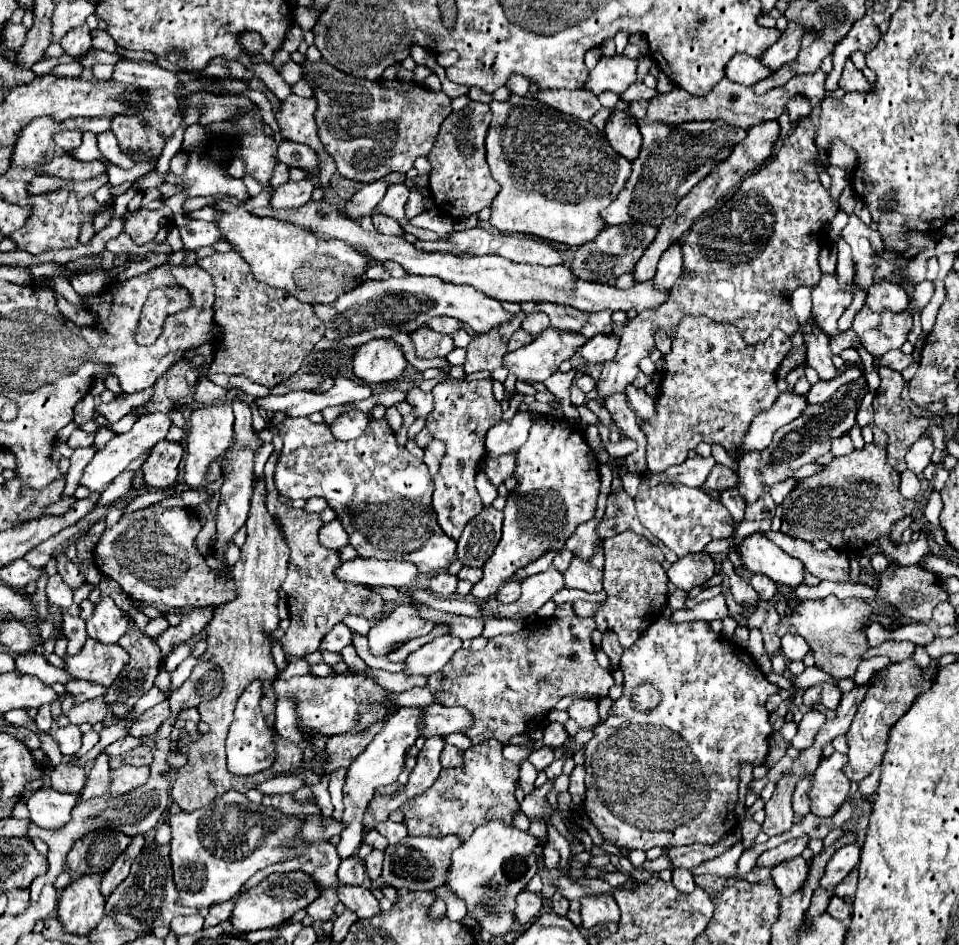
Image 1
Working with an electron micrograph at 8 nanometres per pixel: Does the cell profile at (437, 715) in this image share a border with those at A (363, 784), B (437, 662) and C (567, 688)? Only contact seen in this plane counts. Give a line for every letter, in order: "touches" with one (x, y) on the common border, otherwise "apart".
A: touches (422, 723)
B: apart
C: touches (464, 708)

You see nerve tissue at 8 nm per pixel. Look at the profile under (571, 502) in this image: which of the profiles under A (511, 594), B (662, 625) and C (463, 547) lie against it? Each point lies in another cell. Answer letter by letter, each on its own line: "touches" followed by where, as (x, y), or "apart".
A: touches (502, 585)
B: apart
C: touches (498, 541)

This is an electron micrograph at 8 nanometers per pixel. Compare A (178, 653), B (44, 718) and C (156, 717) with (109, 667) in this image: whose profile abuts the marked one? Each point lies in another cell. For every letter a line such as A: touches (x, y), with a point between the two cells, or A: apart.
A: apart
B: apart
C: apart

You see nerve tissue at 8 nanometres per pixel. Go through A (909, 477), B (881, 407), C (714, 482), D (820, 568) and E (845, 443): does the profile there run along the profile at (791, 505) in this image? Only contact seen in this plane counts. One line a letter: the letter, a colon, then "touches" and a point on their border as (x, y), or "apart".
A: touches (900, 492)
B: touches (889, 464)
C: apart
D: touches (794, 536)
E: touches (845, 454)

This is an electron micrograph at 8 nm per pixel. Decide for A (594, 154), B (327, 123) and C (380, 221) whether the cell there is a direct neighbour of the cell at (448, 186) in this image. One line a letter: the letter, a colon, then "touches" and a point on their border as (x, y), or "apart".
A: touches (486, 159)
B: touches (437, 133)
C: apart

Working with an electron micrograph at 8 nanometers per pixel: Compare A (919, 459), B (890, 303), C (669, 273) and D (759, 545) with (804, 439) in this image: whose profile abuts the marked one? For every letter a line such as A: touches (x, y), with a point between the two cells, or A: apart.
A: apart
B: apart
C: apart
D: apart

